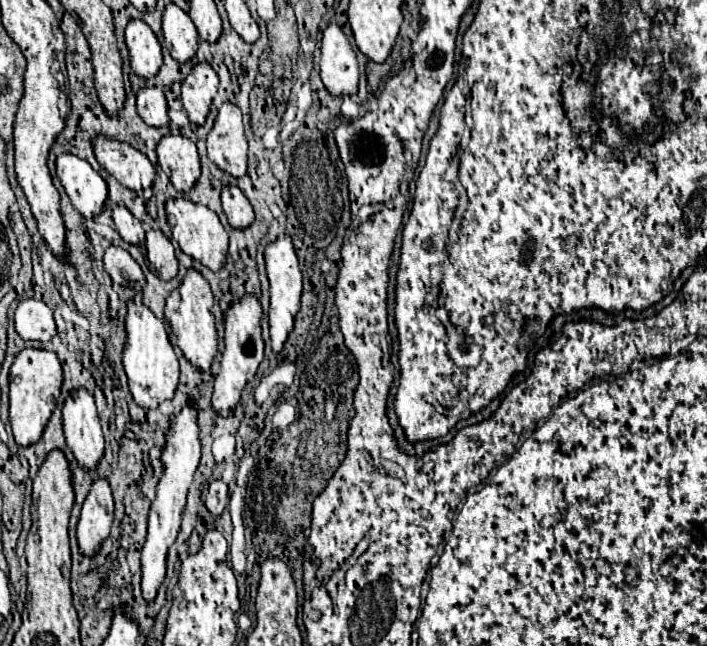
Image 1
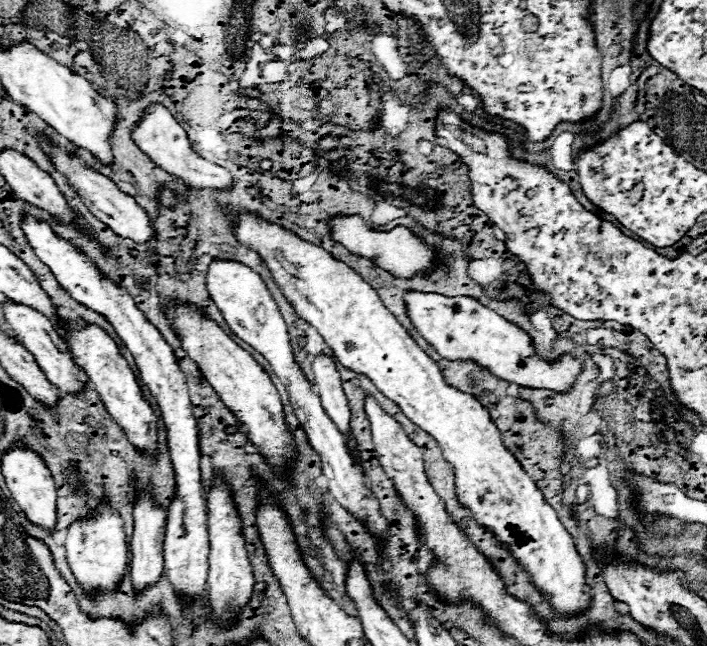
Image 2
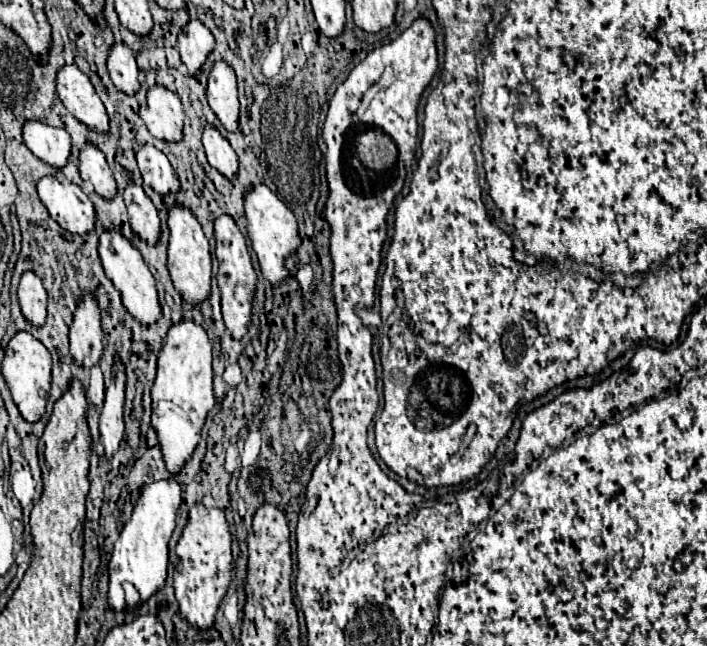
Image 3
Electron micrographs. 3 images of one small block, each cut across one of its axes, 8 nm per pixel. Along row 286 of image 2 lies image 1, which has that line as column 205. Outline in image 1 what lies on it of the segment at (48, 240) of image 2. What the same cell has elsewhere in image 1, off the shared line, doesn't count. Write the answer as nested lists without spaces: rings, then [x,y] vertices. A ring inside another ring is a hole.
[[[202,62],[192,68],[192,72],[182,82],[182,106],[192,124],[202,126],[210,112],[212,96],[216,94],[218,76],[210,64]]]

